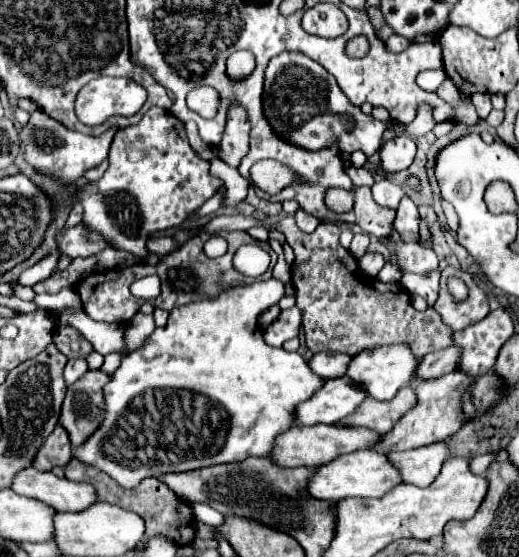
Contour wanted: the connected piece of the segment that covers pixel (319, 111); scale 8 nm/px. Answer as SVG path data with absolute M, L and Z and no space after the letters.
M283 51L269 61L265 71L263 107L275 131L299 147L323 149L331 143L339 143L345 167L349 167L353 151L363 151L365 155L379 151L383 131L387 129L387 123L375 121L371 115L365 115L359 107L351 105L325 67L295 51Z

